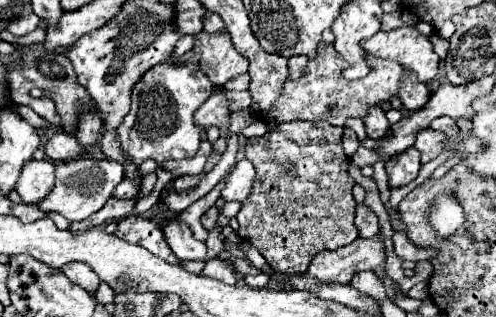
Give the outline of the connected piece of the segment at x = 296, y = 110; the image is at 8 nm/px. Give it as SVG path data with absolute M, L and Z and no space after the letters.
M320 43L318 45L318 59L310 61L306 57L290 57L290 77L286 81L286 87L274 103L274 111L270 111L266 123L270 129L270 123L286 123L294 119L302 121L326 121L330 125L342 127L348 117L366 117L368 109L374 105L382 105L386 101L392 101L392 97L400 95L400 83L404 79L406 69L400 67L394 61L374 59L370 55L370 63L374 63L374 71L370 75L350 83L342 77L342 57L334 57L334 47Z

